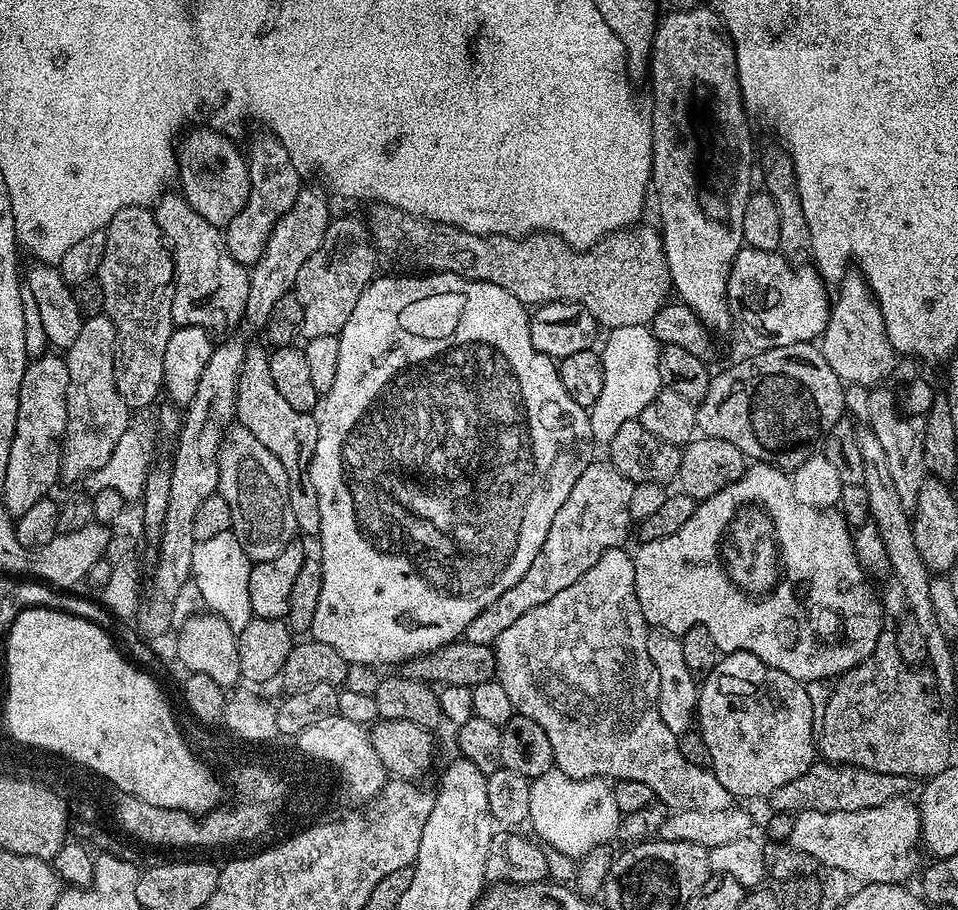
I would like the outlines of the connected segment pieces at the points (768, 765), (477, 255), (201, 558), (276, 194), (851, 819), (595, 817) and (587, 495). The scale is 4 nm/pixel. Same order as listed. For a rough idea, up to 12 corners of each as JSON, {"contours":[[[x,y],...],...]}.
{"contours":[[[749,652],[699,685],[710,770],[767,798],[817,759],[805,685]],[[388,204],[366,216],[396,274],[490,282],[525,306],[648,326],[674,289],[655,227],[577,250],[483,236]],[[232,531],[199,541],[191,577],[237,634],[254,618],[253,562]],[[286,148],[246,149],[250,194],[223,225],[240,264],[257,264],[302,187]],[[915,799],[795,813],[787,843],[870,884],[919,873]],[[531,788],[551,851],[583,858],[617,835],[604,788]],[[582,470],[530,570],[470,626],[495,645],[522,614],[574,586],[634,524],[633,483]]]}

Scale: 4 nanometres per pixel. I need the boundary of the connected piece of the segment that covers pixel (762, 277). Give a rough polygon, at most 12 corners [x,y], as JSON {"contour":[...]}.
{"contour":[[747,246],[728,279],[732,319],[756,348],[824,335],[815,267]]}

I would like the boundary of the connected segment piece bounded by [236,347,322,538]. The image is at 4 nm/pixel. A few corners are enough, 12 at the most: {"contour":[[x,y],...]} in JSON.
{"contour":[[249,347],[236,420],[282,462],[298,529],[319,537],[306,478],[318,420],[278,394],[265,349]]}

